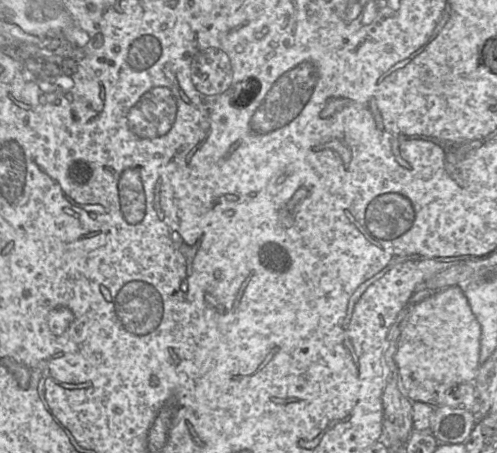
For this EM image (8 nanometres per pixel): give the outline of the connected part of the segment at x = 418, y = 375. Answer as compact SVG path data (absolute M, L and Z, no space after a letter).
M459 286L436 291L410 305L395 353L402 393L411 402L438 407L455 387L474 383L480 366L480 339L481 326Z

